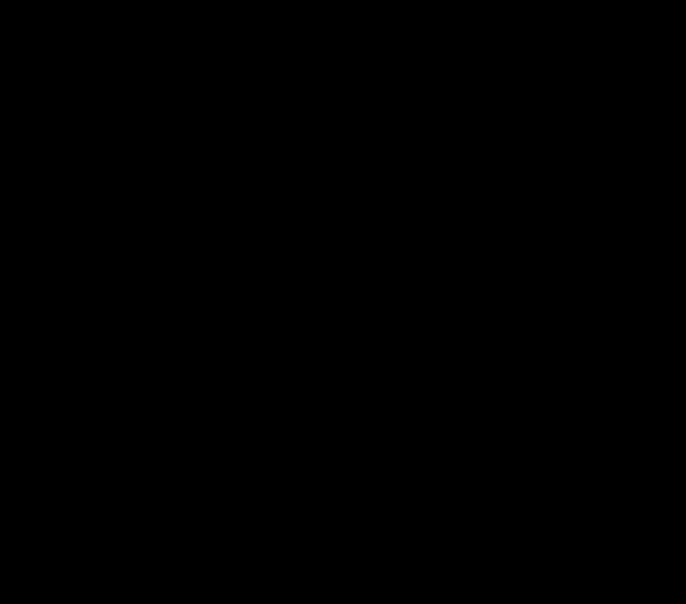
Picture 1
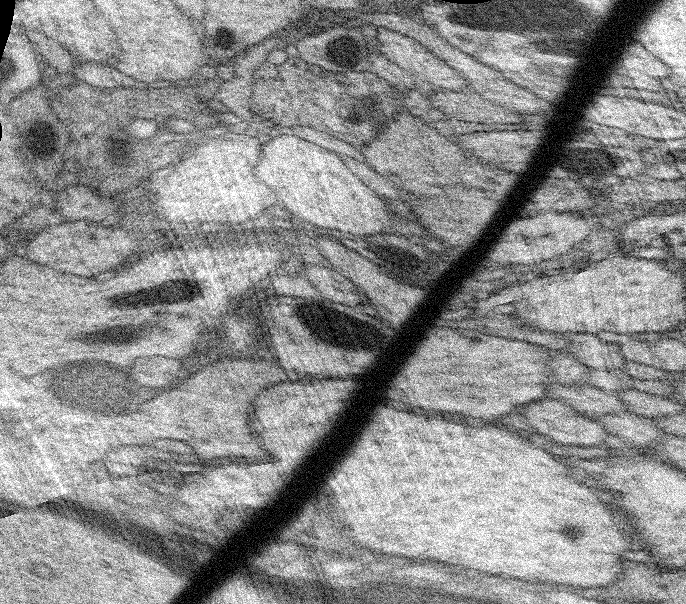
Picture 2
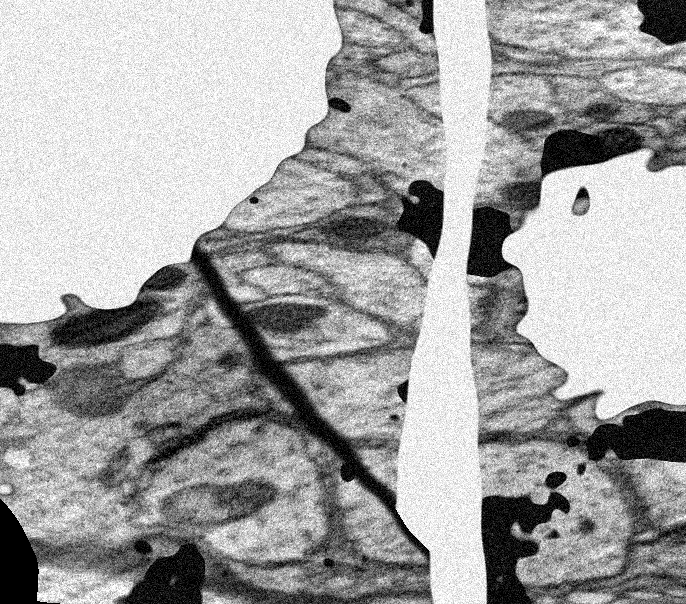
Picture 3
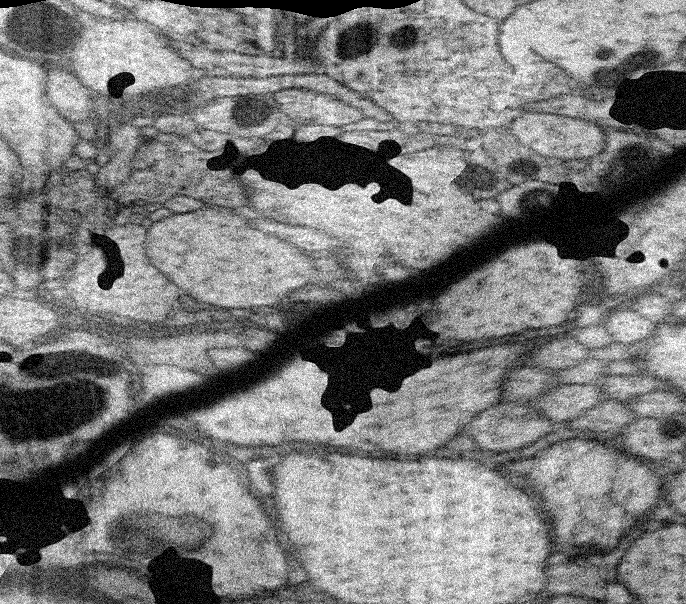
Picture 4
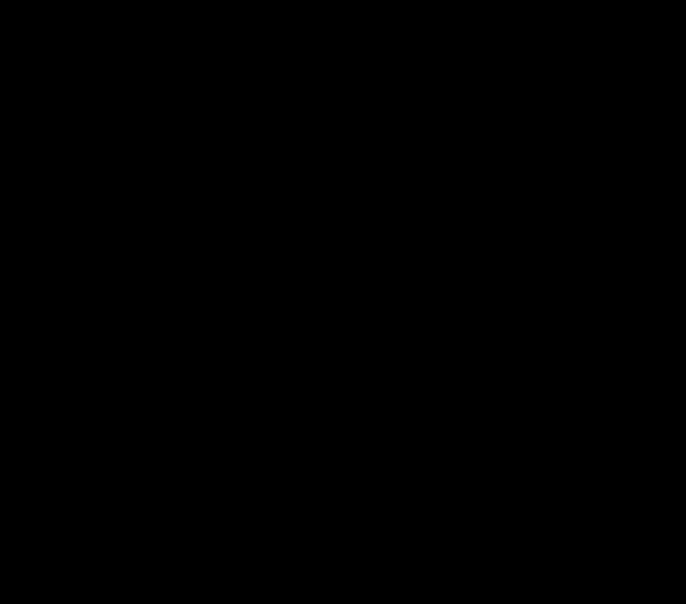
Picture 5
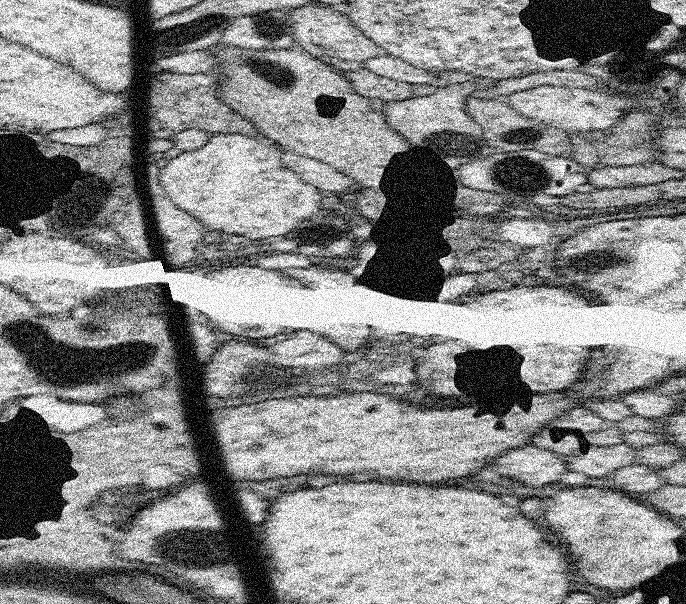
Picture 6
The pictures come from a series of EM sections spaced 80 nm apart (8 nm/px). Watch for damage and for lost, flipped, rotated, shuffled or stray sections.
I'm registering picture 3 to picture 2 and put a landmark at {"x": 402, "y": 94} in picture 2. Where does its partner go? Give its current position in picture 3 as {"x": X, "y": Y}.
{"x": 350, "y": 65}

